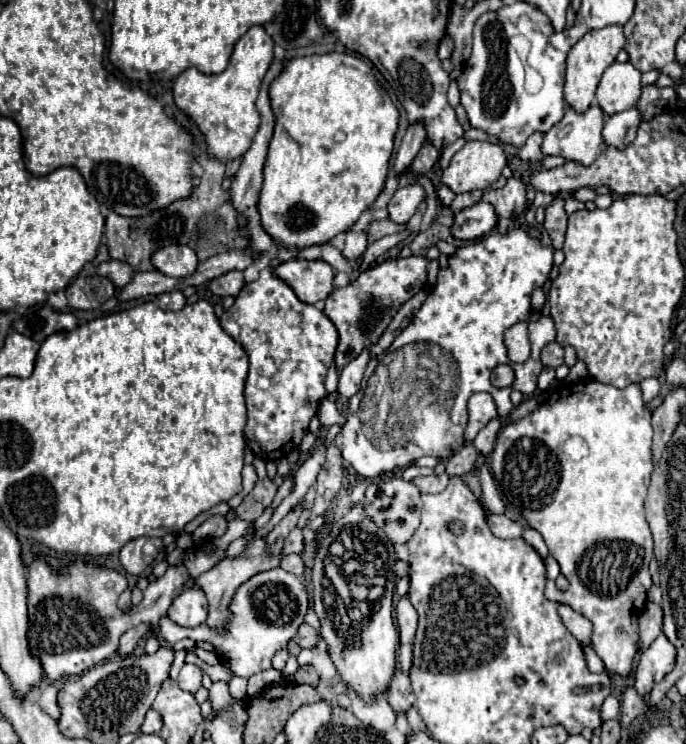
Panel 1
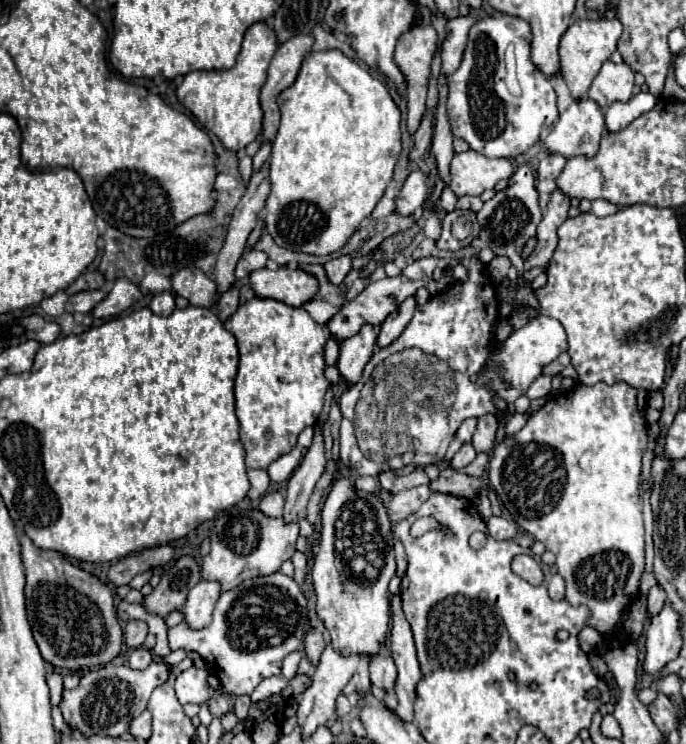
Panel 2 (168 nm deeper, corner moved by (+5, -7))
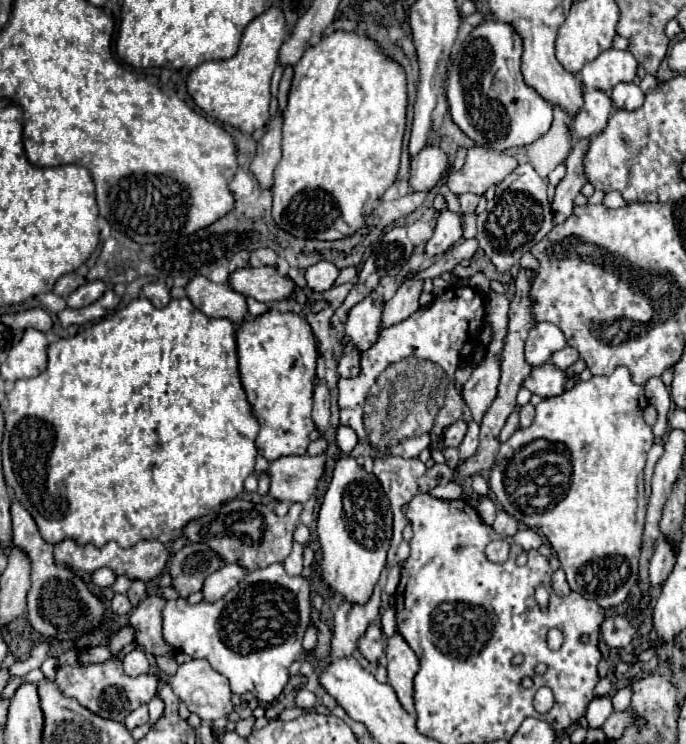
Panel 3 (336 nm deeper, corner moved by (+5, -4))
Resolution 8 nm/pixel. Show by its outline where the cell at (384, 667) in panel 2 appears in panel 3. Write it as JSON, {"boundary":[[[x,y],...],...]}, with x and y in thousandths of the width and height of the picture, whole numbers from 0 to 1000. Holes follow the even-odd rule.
{"boundary":[[[539,839],[534,844],[528,858],[522,860],[522,874],[539,892],[548,892],[557,887],[557,882],[560,882],[560,852],[557,852],[551,839]]]}

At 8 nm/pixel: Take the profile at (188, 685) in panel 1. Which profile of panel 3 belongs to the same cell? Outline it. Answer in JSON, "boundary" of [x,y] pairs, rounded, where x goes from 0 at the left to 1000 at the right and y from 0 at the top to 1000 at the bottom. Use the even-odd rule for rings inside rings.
{"boundary":[[[277,887],[271,892],[262,892],[259,903],[248,914],[248,922],[257,930],[257,935],[271,944],[274,954],[289,960],[297,970],[312,970],[324,962],[332,962],[341,954],[341,946],[335,941],[338,930],[335,930],[335,919],[332,919],[329,909],[318,906],[303,892],[303,887]]]}

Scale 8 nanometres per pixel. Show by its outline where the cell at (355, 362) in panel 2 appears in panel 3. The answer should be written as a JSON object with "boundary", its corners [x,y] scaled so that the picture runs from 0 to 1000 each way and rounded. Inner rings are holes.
{"boundary":[[[542,390],[528,406],[522,406],[510,419],[507,430],[501,435],[501,449],[510,454],[513,462],[522,462],[522,468],[534,470],[545,462],[551,454],[551,438],[557,425],[557,392]]]}

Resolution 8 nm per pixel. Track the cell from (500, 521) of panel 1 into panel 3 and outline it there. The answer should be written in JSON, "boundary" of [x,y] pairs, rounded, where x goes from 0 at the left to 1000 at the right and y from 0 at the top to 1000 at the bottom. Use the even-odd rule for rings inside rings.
{"boundary":[[[729,685],[729,688],[723,691],[723,699],[720,699],[717,710],[720,710],[729,720],[746,723],[746,720],[755,715],[755,699],[749,699],[749,694],[743,694],[743,691],[738,691],[735,685]]]}

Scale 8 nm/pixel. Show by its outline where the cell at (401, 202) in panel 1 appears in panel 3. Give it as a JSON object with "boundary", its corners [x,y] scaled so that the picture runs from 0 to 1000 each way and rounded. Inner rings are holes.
{"boundary":[[[636,194],[618,196],[612,207],[601,212],[601,231],[598,231],[601,253],[624,258],[644,239],[650,220],[653,220],[653,210],[641,196]]]}

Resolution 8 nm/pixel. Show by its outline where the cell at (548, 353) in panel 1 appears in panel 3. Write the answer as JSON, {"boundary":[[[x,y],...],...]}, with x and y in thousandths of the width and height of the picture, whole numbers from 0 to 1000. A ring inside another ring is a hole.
{"boundary":[[[834,465],[819,468],[816,473],[810,473],[810,476],[802,481],[802,487],[805,487],[805,489],[813,489],[813,495],[828,495],[828,492],[834,492],[834,489],[843,487],[843,484],[845,484],[845,476],[843,476],[843,470],[834,468]]]}

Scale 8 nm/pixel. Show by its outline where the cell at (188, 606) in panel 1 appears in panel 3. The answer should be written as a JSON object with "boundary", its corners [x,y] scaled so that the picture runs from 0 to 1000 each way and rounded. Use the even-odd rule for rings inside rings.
{"boundary":[[[344,755],[324,761],[318,769],[306,772],[306,774],[300,777],[300,785],[297,785],[297,790],[294,790],[297,806],[300,806],[300,809],[315,809],[315,806],[321,806],[321,804],[324,804],[327,798],[332,798],[341,788],[347,788],[347,782],[359,777],[359,772],[362,772],[362,766],[359,766],[356,761],[350,761],[350,758],[344,758]]]}

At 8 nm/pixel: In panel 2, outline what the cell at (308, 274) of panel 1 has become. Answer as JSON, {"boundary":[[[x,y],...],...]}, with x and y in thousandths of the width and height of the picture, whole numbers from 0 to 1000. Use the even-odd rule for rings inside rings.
{"boundary":[[[408,359],[402,364],[370,364],[362,380],[376,399],[402,402],[426,413],[440,413],[446,405],[458,402],[466,388],[464,375],[455,367],[440,362],[423,364],[420,359]]]}

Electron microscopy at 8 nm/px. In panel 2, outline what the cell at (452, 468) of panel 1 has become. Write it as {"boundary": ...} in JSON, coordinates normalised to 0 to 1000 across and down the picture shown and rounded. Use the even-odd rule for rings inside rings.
{"boundary":[[[679,595],[665,612],[662,612],[662,617],[659,617],[659,628],[665,630],[665,633],[671,633],[671,630],[676,630],[682,622],[688,622],[694,617],[694,606],[691,606],[691,601],[688,601],[688,595]]]}

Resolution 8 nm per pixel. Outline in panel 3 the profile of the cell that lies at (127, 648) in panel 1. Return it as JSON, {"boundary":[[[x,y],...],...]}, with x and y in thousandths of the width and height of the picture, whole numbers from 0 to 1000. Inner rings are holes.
{"boundary":[[[233,798],[213,801],[190,825],[190,839],[198,844],[198,863],[222,882],[251,882],[251,871],[236,860],[236,817],[242,806]]]}

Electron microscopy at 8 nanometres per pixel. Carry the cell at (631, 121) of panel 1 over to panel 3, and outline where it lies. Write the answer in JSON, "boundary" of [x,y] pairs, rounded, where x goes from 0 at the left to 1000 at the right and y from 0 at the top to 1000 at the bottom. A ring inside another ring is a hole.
{"boundary":[[[904,110],[892,121],[892,137],[898,145],[924,148],[924,145],[933,145],[939,140],[939,124],[933,121],[930,113]]]}

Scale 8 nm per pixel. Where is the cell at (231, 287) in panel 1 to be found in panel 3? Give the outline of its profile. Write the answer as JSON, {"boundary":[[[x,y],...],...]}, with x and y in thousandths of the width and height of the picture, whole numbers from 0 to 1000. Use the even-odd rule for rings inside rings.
{"boundary":[[[402,151],[402,156],[391,164],[388,180],[376,191],[376,207],[364,220],[364,228],[376,239],[382,253],[397,250],[397,231],[411,212],[408,191],[411,191],[411,151]]]}

